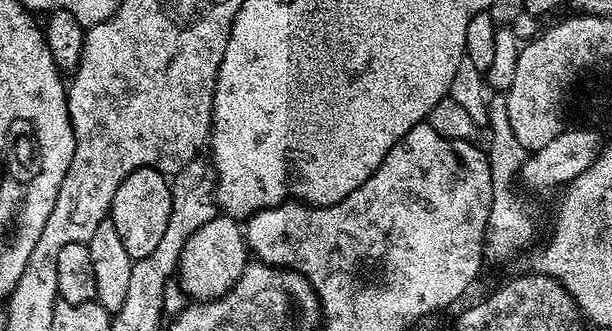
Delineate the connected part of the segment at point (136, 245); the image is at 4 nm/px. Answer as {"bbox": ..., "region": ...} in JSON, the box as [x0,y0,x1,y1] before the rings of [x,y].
{"bbox":[109,167,172,262],"region":[[[154,167],[132,171],[120,187],[116,187],[116,195],[110,204],[109,218],[133,262],[152,255],[164,235],[164,227],[168,227],[168,215],[172,211],[171,182],[158,171]]]}

